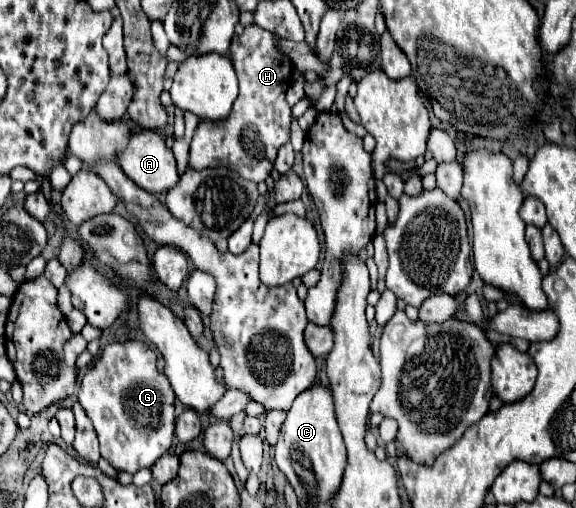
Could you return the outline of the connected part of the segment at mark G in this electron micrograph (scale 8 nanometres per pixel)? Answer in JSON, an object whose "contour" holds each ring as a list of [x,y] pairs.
{"contour":[[[112,342],[80,380],[78,402],[98,434],[102,458],[122,472],[150,468],[174,440],[176,396],[168,378],[158,372],[156,360],[154,350],[144,342]]]}

